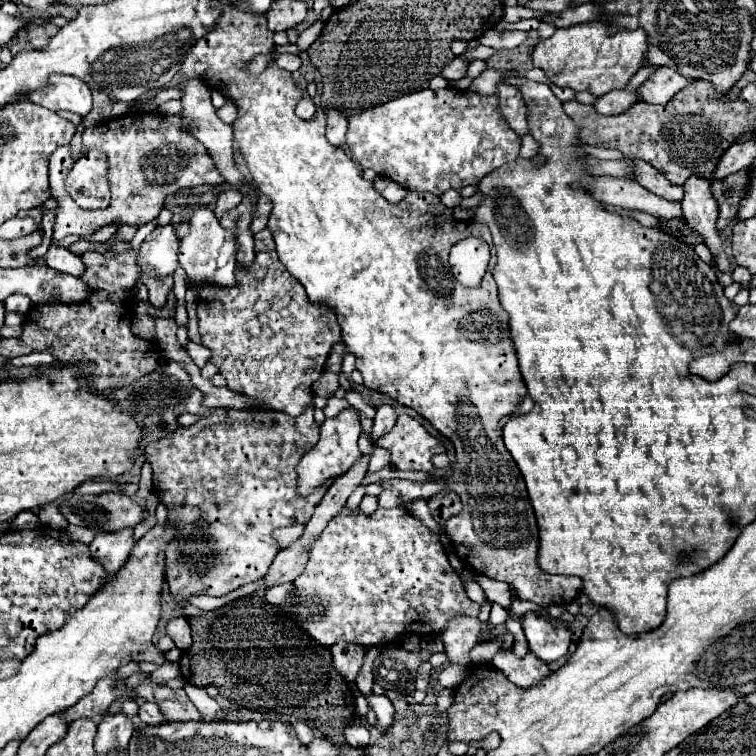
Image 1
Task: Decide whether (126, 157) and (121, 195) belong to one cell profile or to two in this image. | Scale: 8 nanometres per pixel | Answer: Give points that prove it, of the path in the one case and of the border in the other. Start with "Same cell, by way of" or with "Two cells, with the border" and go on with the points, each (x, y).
Same cell, by way of (124, 176)

